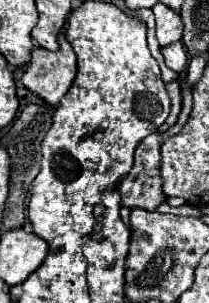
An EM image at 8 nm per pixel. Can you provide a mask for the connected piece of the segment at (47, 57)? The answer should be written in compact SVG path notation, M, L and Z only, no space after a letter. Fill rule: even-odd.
M61 31L57 51L47 51L43 47L33 49L31 63L25 67L21 81L41 99L57 105L77 75L75 61L73 47L67 43L65 31Z

